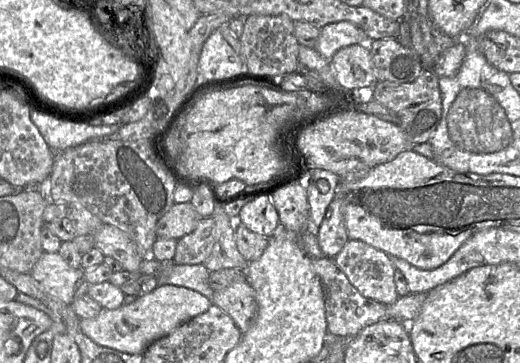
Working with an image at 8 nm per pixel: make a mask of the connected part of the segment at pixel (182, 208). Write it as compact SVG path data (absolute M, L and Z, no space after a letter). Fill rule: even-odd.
M191 202L174 203L155 227L157 238L179 239L192 232L200 220Z

